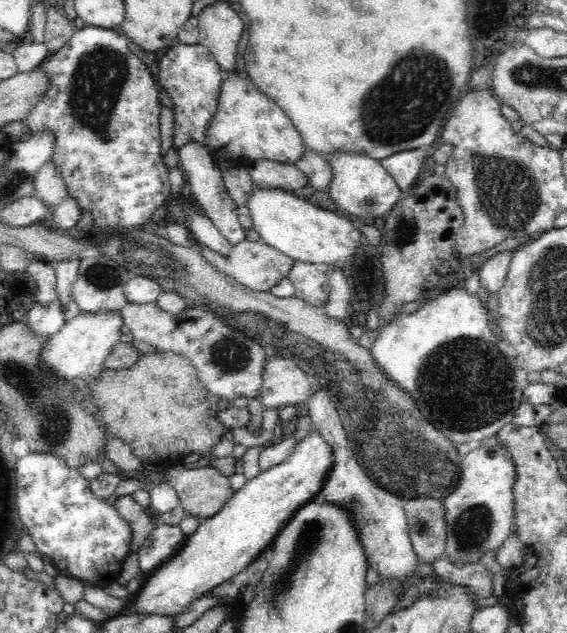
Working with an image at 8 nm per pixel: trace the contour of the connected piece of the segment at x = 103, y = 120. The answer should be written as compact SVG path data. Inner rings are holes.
M86 26L82 30L76 29L66 46L62 46L60 50L57 50L53 55L41 62L41 68L47 74L48 88L42 94L40 102L36 103L22 120L27 126L28 134L38 134L38 132L44 132L44 130L54 131L55 141L50 158L56 168L61 170L60 174L64 179L67 194L77 200L81 214L84 214L84 212L92 214L92 231L94 231L94 234L110 234L110 232L122 234L122 231L140 229L151 219L156 208L171 196L170 181L168 181L169 169L164 165L160 153L160 107L162 104L158 99L158 95L162 91L161 86L157 86L152 73L149 72L149 67L142 63L128 46L130 46L128 39L119 31L115 32L98 26Z

